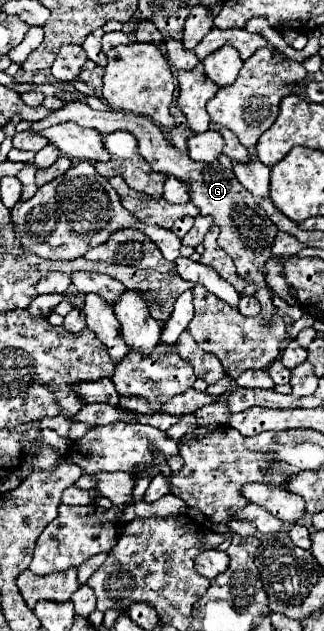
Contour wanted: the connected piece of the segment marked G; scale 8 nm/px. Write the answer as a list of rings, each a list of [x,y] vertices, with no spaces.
[[[73,101],[73,103],[65,103],[61,109],[53,111],[49,117],[31,123],[29,131],[43,131],[51,125],[59,125],[65,121],[73,121],[81,127],[93,127],[99,129],[101,133],[113,133],[113,131],[129,131],[137,137],[139,141],[139,155],[151,165],[151,169],[155,169],[157,173],[165,173],[171,175],[179,181],[187,181],[189,187],[189,195],[191,195],[191,203],[199,207],[201,215],[209,215],[215,219],[215,225],[221,229],[219,233],[219,247],[225,249],[229,253],[229,257],[233,259],[237,273],[247,279],[247,281],[255,281],[259,285],[255,297],[261,303],[261,315],[265,319],[271,317],[271,313],[275,313],[275,307],[271,303],[271,291],[265,287],[263,283],[263,271],[261,265],[271,257],[271,245],[275,241],[277,235],[277,227],[271,223],[271,219],[263,213],[263,209],[259,209],[259,205],[255,203],[255,199],[251,197],[251,193],[247,193],[233,171],[225,169],[219,161],[213,163],[197,163],[191,161],[191,157],[187,153],[179,153],[163,135],[163,131],[153,125],[147,117],[141,115],[133,115],[133,113],[125,113],[125,111],[95,111],[91,109],[87,103],[81,101]]]

